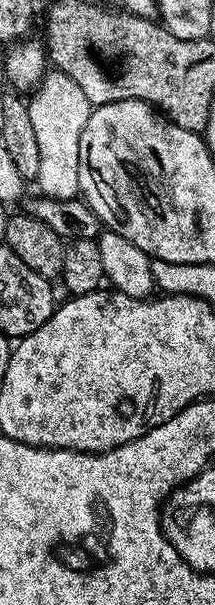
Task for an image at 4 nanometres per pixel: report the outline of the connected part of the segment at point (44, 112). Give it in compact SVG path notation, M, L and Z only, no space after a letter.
M51 67L44 72L37 88L30 94L27 106L29 120L33 122L33 132L37 138L37 152L41 155L41 163L37 166L34 178L39 184L38 192L59 201L78 198L81 131L85 131L85 123L89 123L93 108L89 99L85 99L81 87L77 87L77 83L69 79L69 75Z

